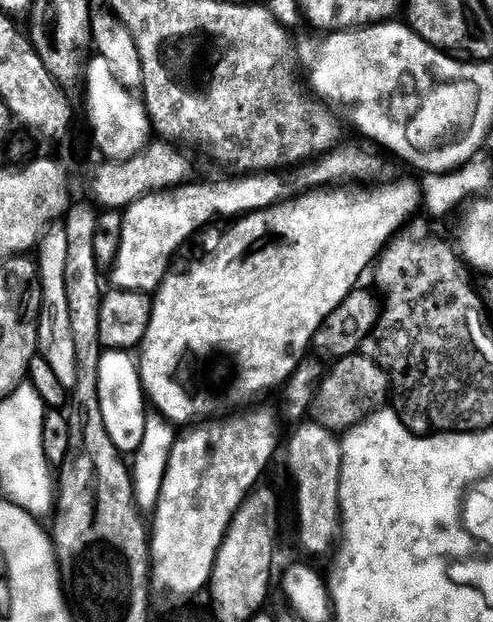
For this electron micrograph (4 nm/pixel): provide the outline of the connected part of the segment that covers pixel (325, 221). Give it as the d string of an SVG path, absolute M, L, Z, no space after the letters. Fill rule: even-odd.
M408 178L402 179L401 182L388 182L385 186L372 186L369 190L336 189L340 188L313 188L299 196L289 197L266 210L256 210L252 214L243 215L229 225L232 227L221 236L216 251L209 258L194 263L185 274L172 272L165 278L152 302L152 319L148 321L148 331L138 350L138 369L147 401L151 405L153 402L169 423L192 421L195 423L197 420L204 420L206 419L204 417L216 414L219 410L234 405L235 402L242 402L262 390L272 390L275 386L282 385L284 381L287 383L301 365L300 357L303 356L304 349L313 345L313 338L319 326L347 299L348 294L359 283L356 281L363 276L364 269L368 265L369 269L379 259L388 243L407 227L404 225L415 216L416 209L420 210L422 206L421 183L416 180L411 182ZM184 354L188 354L188 358L212 358L212 354L220 354L220 358L224 358L224 362L220 362L220 370L228 370L228 382L212 382L212 370L196 370L196 378L192 378L192 382L188 382L188 378L172 378L172 370L176 370L176 362L180 362Z

